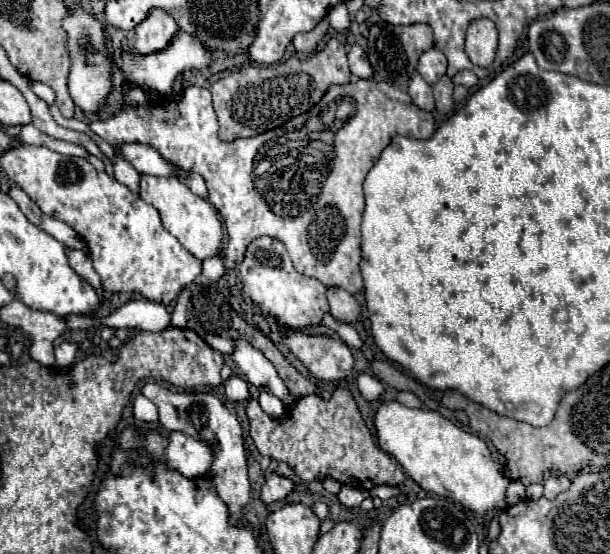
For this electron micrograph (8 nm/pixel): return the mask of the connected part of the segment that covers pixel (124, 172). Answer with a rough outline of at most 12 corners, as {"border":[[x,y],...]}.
{"border":[[115,147],[115,179],[137,193],[139,173]]}

